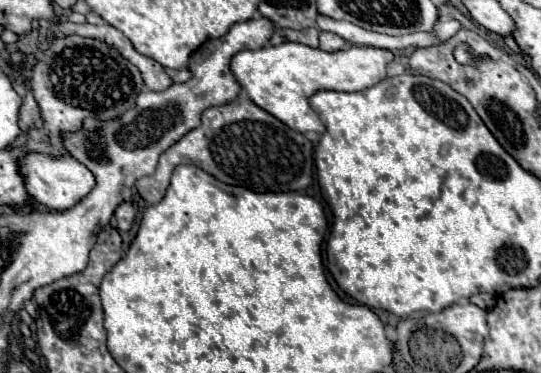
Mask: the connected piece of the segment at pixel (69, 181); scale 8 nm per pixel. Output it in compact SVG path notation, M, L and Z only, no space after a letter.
M29 151L19 159L19 175L23 177L29 197L53 211L73 207L77 199L83 199L93 189L93 173L87 167L81 167L81 163L77 163L75 159L69 159L69 155L47 155Z

